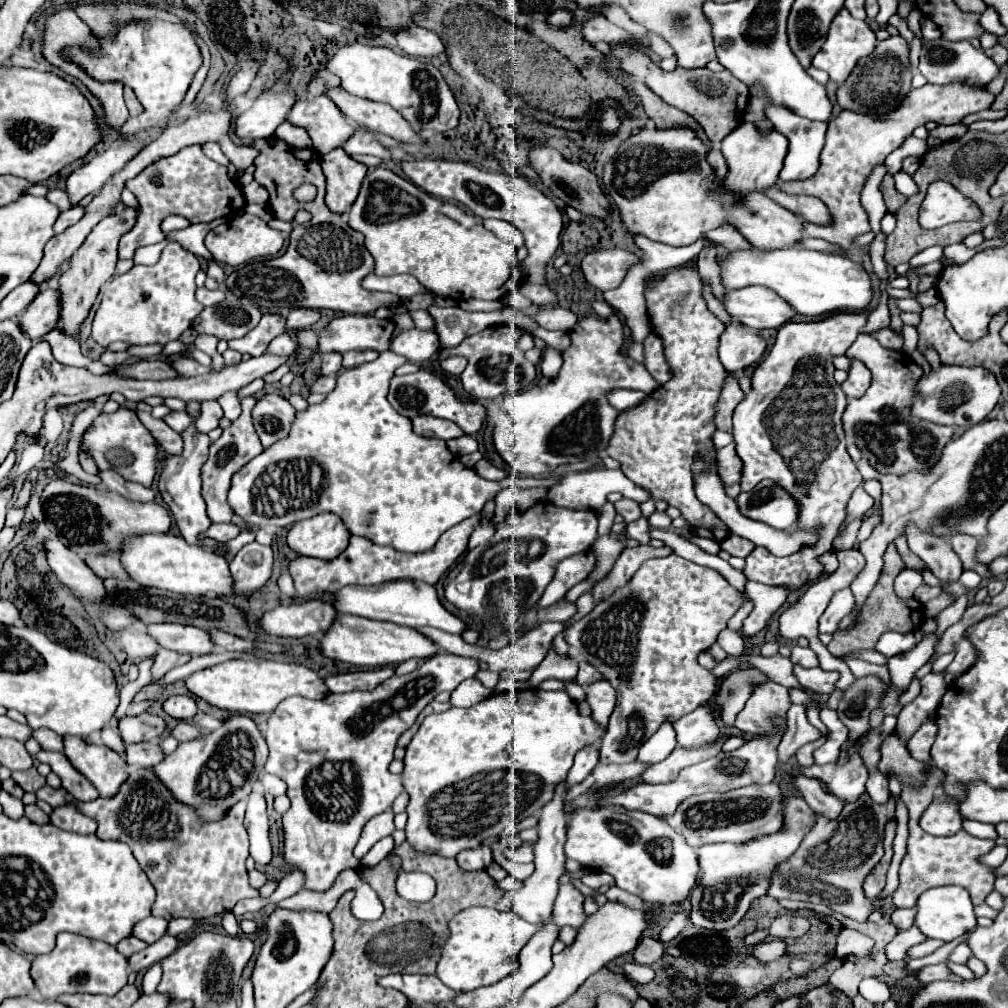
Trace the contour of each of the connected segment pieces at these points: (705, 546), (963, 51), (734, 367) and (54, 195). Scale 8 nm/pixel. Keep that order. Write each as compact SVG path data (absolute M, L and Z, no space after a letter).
M688 534L688 539L709 554L717 555L719 550L721 549L719 543L710 539L697 537L692 534Z
M942 38L932 40L932 42L924 42L918 70L926 76L926 80L930 84L968 82L968 84L980 86L980 84L988 84L998 74L998 66L982 50L976 50L970 42L966 42L966 40L950 42L950 40L942 40Z
M728 322L720 336L720 362L730 372L746 370L748 366L756 364L762 358L764 350L766 340L740 322Z
M56 172L52 178L48 178L48 180L44 180L44 182L38 182L38 184L42 184L42 186L48 188L46 198L48 198L52 204L56 204L60 210L68 210L68 208L72 208L72 204L70 204L70 198L66 196L66 192L62 192L62 190L56 186L58 180L60 180L60 174Z

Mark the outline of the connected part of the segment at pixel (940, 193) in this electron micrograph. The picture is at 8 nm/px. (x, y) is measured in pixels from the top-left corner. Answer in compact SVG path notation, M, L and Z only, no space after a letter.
M938 180L928 186L926 198L920 204L920 226L926 230L940 228L960 220L980 220L980 208L962 196L950 182Z

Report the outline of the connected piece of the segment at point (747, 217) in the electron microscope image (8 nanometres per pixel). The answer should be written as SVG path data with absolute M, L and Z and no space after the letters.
M644 128L636 136L628 138L624 142L624 148L620 148L604 168L606 192L618 206L620 216L632 234L640 234L670 246L686 246L702 238L704 232L714 230L724 222L728 222L736 226L742 232L742 236L758 250L776 250L776 248L788 248L800 244L800 240L804 238L804 220L792 214L790 210L782 208L774 200L770 200L766 194L754 192L748 196L732 198L732 194L724 196L722 186L714 190L710 188L714 180L714 170L706 162L706 146L696 138L692 128L656 130L654 134L656 138L652 136L652 130Z

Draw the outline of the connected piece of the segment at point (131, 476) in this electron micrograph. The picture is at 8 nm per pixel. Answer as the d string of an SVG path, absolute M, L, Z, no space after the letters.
M120 406L112 414L100 414L82 434L80 450L94 458L98 470L106 470L106 468L116 470L126 480L138 482L142 486L152 486L154 482L158 468L158 452L160 452L158 440L142 426L134 410Z

